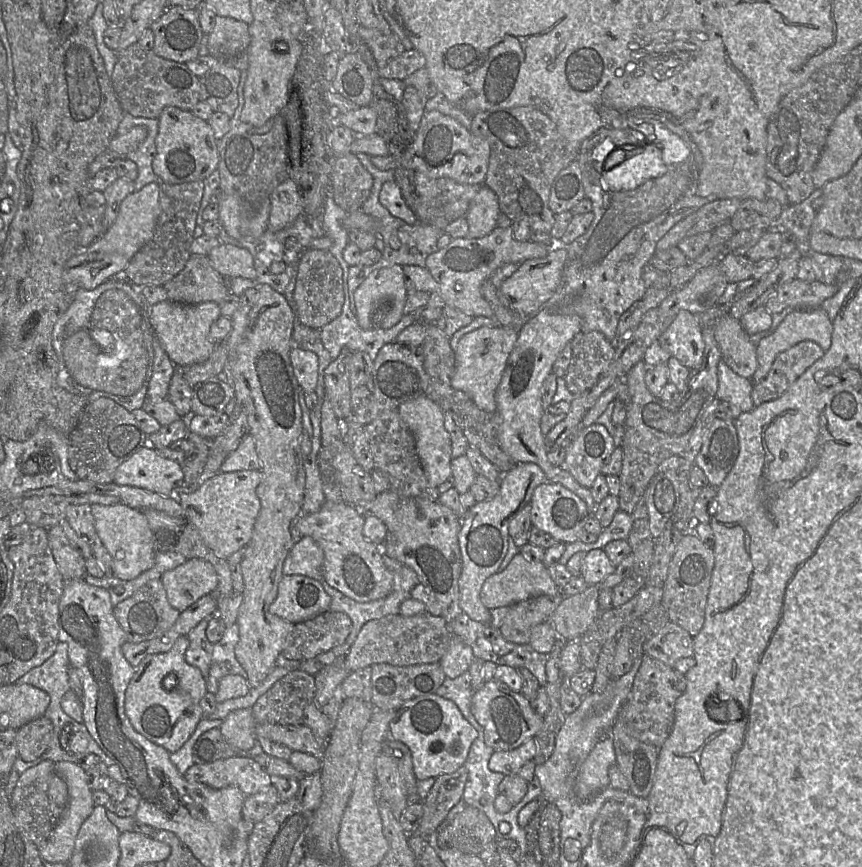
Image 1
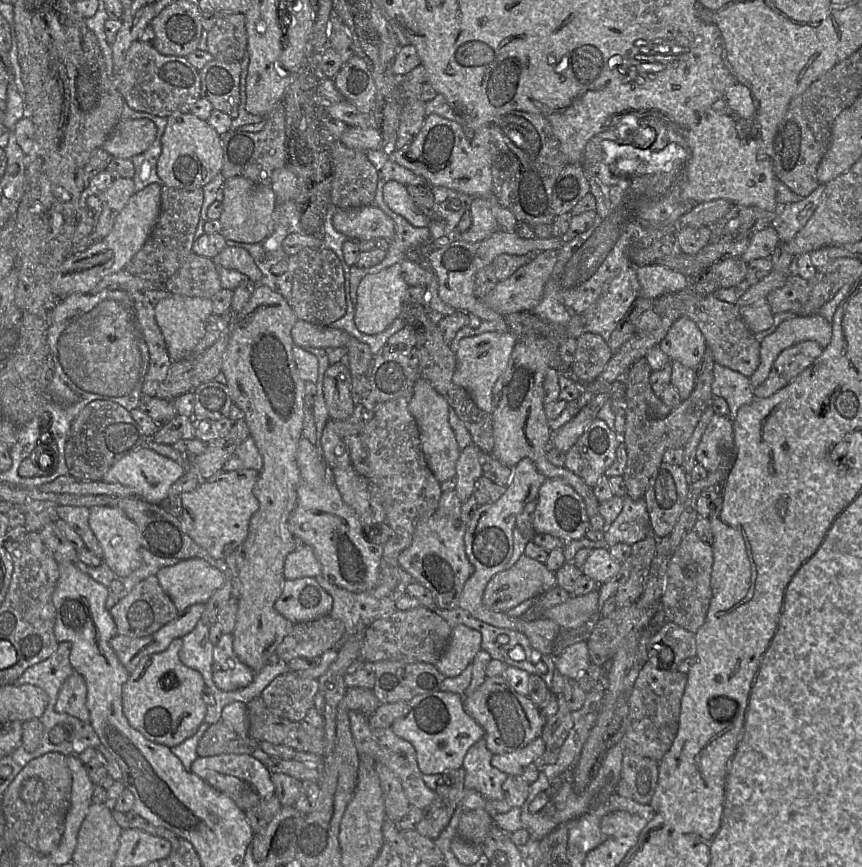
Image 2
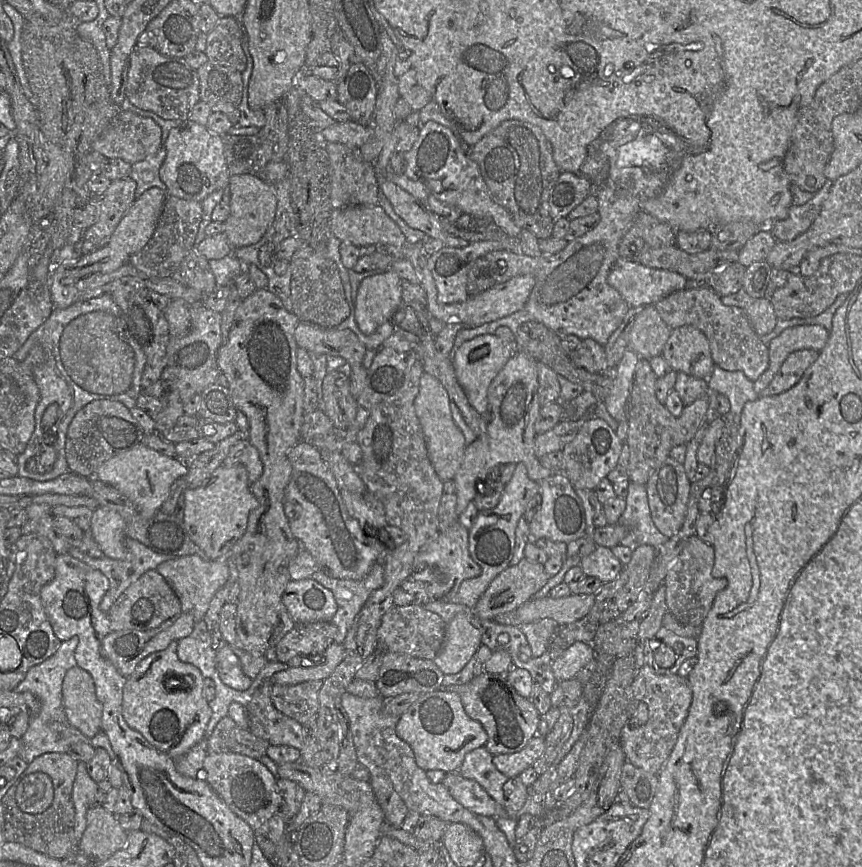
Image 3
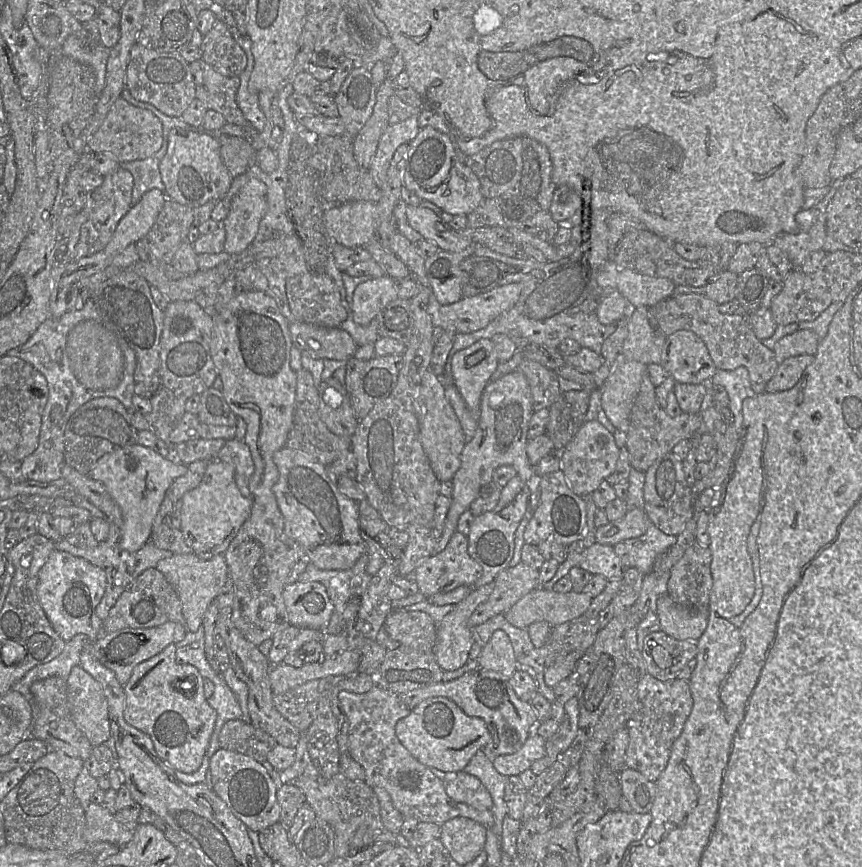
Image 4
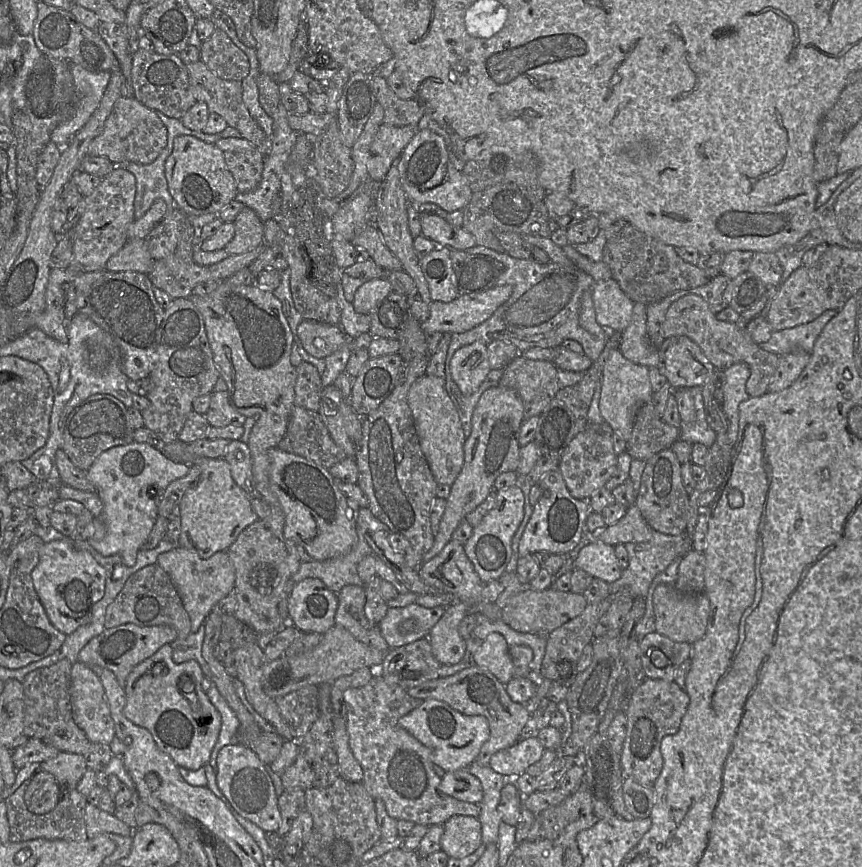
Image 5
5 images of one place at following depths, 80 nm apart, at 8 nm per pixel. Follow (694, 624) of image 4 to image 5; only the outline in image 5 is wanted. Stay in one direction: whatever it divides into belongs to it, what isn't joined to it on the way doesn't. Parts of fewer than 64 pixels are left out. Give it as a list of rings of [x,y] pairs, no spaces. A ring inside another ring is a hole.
[[[659,584],[653,592],[655,630],[676,642],[693,644],[706,633],[710,601],[706,593],[683,594],[672,584]]]

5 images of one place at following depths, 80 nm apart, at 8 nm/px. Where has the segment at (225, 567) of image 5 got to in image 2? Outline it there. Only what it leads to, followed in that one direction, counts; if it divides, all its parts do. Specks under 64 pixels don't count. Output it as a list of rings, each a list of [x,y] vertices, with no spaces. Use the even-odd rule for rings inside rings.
[[[200,558],[179,560],[173,566],[161,568],[156,577],[178,613],[182,613],[195,604],[206,604],[212,594],[224,584],[224,574]]]

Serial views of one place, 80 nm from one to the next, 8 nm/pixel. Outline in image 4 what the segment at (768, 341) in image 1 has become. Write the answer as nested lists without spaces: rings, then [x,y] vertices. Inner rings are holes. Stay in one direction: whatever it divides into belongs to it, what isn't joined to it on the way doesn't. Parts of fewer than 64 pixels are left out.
[[[798,330],[778,340],[773,348],[773,352],[780,365],[785,359],[792,356],[815,356],[819,342],[818,336],[812,330]]]

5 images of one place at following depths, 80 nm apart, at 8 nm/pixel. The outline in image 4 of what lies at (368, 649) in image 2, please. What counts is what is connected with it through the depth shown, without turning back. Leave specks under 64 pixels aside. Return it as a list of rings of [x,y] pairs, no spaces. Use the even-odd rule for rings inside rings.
[[[392,609],[384,628],[400,646],[422,652],[432,652],[436,642],[437,624],[422,611]]]

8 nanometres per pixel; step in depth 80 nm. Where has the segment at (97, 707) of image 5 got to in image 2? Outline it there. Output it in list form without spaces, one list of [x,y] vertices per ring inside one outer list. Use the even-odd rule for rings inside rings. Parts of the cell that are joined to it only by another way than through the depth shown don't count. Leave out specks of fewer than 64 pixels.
[[[73,672],[62,684],[56,702],[56,710],[73,716],[84,723],[90,723],[90,713],[86,705],[87,686],[85,679]]]

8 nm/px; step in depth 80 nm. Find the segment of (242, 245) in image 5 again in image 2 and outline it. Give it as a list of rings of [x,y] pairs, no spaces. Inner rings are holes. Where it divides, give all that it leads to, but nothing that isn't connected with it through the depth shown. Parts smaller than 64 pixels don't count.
[[[235,176],[224,181],[222,213],[219,218],[221,234],[226,240],[243,243],[258,243],[265,239],[270,230],[272,214],[277,199],[271,185],[260,185],[251,180]]]

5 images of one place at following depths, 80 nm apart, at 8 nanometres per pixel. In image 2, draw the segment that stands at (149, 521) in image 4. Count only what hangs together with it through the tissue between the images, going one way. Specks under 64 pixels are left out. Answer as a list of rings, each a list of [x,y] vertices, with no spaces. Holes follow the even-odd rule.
[[[143,446],[117,461],[104,475],[102,481],[132,488],[135,495],[148,503],[167,501],[172,484],[185,473],[184,466]]]

